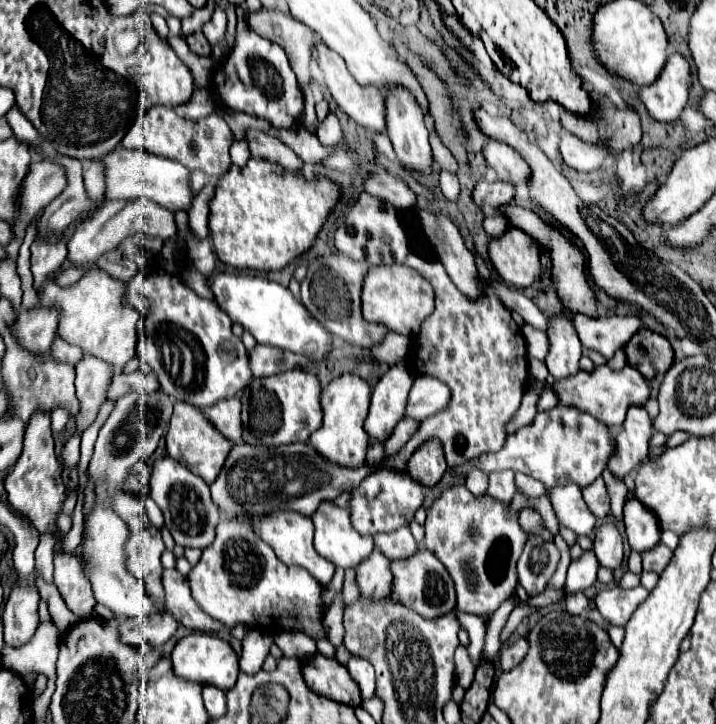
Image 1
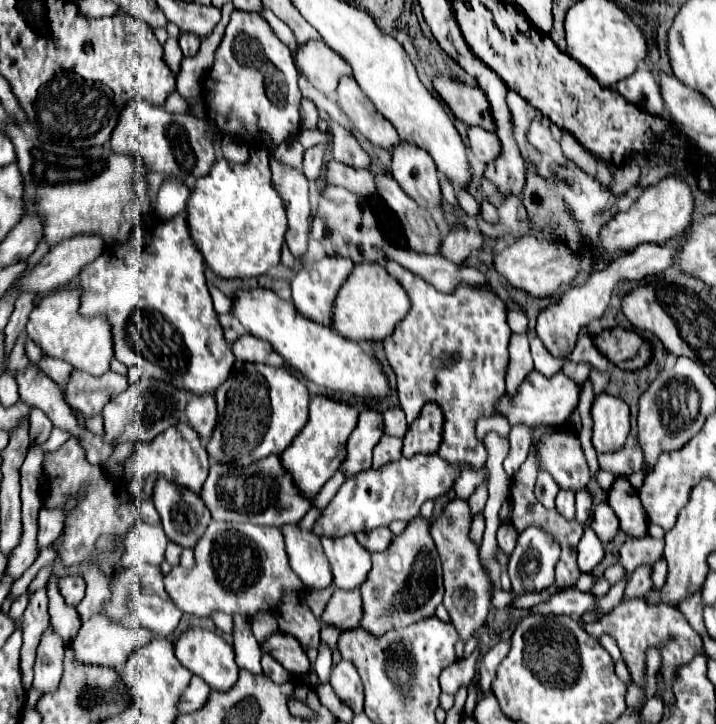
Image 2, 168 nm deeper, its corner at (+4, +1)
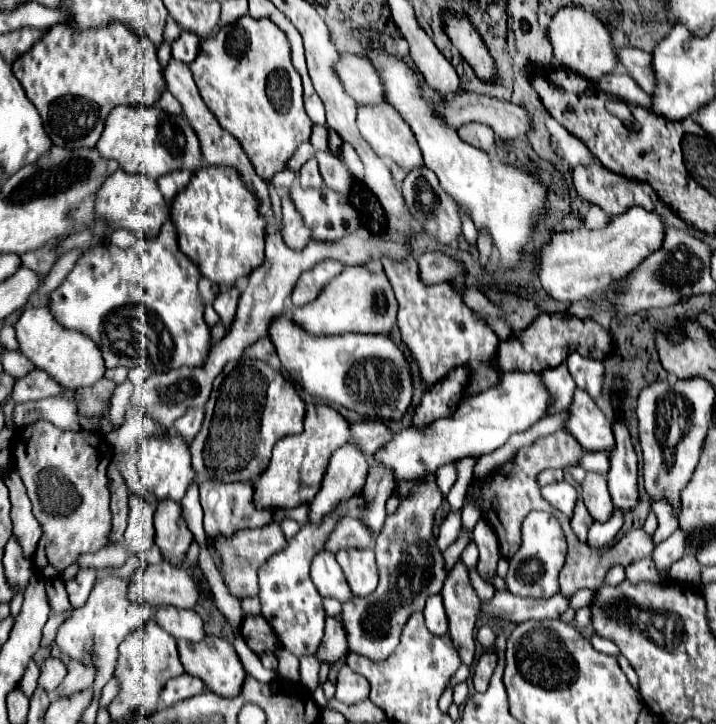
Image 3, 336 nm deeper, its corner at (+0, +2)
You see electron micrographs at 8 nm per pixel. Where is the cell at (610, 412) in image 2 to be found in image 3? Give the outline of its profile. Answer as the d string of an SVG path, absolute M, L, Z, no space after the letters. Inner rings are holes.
M575 389L569 405L565 431L573 435L585 451L611 451L613 449L613 421L595 405L585 391Z

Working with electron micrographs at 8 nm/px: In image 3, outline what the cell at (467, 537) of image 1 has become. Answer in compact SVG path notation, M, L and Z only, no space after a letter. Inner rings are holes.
M459 561L445 579L441 589L441 597L445 603L445 613L449 621L447 635L451 637L461 663L471 665L475 655L475 621L477 621L477 603L479 597L473 591L465 565Z

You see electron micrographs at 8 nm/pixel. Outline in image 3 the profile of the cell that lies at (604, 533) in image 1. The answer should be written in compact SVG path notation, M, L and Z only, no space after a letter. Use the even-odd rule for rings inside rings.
M589 471L581 483L583 487L583 503L587 505L591 517L595 521L605 521L613 513L613 501L607 491L607 481L603 475Z

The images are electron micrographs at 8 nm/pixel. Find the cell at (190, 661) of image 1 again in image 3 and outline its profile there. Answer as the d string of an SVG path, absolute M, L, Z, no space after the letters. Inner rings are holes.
M209 635L201 643L177 641L177 647L179 647L179 659L181 659L185 673L199 677L209 691L213 691L215 695L225 697L225 699L231 699L241 691L243 681L247 677L247 671L243 669L243 663L235 651L235 647L229 641L215 637L215 635Z

